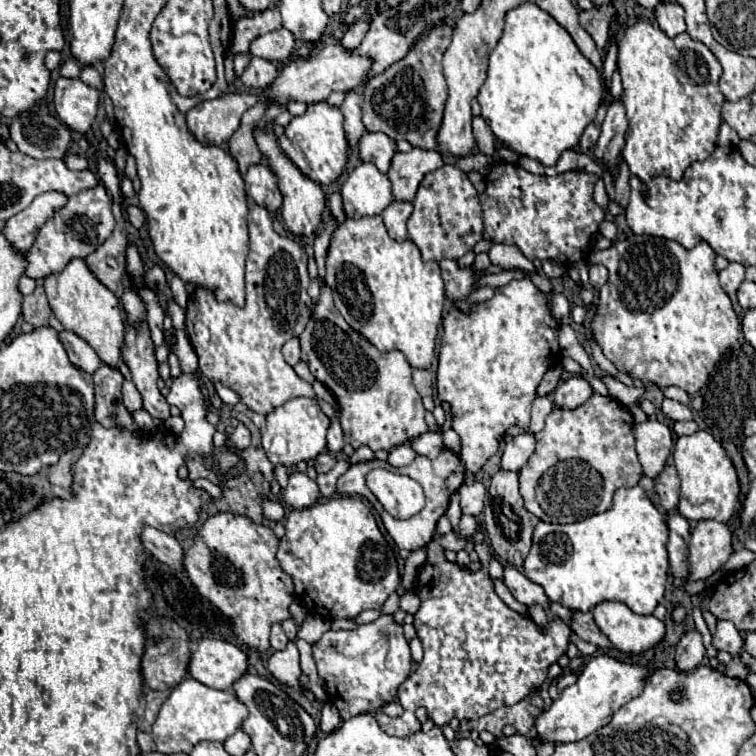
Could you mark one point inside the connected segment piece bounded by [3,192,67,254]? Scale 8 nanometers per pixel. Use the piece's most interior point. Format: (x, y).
(21, 230)

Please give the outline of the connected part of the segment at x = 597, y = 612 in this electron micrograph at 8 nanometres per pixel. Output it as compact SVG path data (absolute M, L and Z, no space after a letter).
M601 602L593 610L599 630L611 644L623 652L641 654L665 636L665 622L651 616L639 616L621 602Z

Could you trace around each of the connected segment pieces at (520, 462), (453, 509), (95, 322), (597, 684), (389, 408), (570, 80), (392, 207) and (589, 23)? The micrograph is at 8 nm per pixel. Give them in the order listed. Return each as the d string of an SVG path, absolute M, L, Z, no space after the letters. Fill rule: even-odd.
M519 434L507 442L503 456L501 456L501 470L515 470L519 472L529 456L535 452L535 438L533 434Z
M453 494L453 498L451 498L451 502L449 502L449 510L447 510L447 518L451 520L451 524L453 524L453 528L457 526L457 522L459 522L459 518L461 518L461 508L459 508L459 496L457 496L457 494Z
M71 260L67 268L61 274L47 276L45 292L49 306L57 320L63 324L63 328L75 332L79 338L83 338L99 356L99 360L111 368L117 368L121 362L121 346L125 338L125 320L119 312L119 302L113 292L109 292L87 268L85 260Z
M599 654L597 658L589 660L585 670L579 674L577 682L573 686L561 690L559 698L553 700L551 706L535 718L535 732L537 732L539 742L541 744L551 742L551 744L559 746L563 742L583 740L585 736L603 728L605 724L609 724L613 714L623 704L627 704L641 692L643 682L649 674L651 672L643 666L623 664L607 654Z
M327 286L313 310L307 328L299 336L301 350L311 374L323 382L339 402L341 428L345 442L353 448L369 446L371 450L391 450L427 432L425 408L411 378L411 366L401 352L379 352L369 340L357 334L335 310Z
M523 4L505 18L505 30L497 48L489 56L487 80L477 96L483 118L493 134L521 156L533 158L543 166L555 166L565 150L579 146L585 126L595 118L601 102L601 78L595 66L579 52L569 32L537 4Z
M391 202L381 214L385 228L393 240L409 240L407 218L411 216L411 210L413 210L411 202Z
M603 4L603 6L595 6L591 10L579 12L579 24L593 36L599 50L603 50L609 40L609 24L615 18L615 14L617 14L617 10L613 4Z

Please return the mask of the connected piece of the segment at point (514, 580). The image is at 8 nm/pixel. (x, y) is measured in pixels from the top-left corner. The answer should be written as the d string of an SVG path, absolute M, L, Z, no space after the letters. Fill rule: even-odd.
M505 566L505 586L509 592L525 606L541 606L547 610L551 606L551 600L547 598L545 590L537 584L533 584L523 572L519 572L515 566Z

